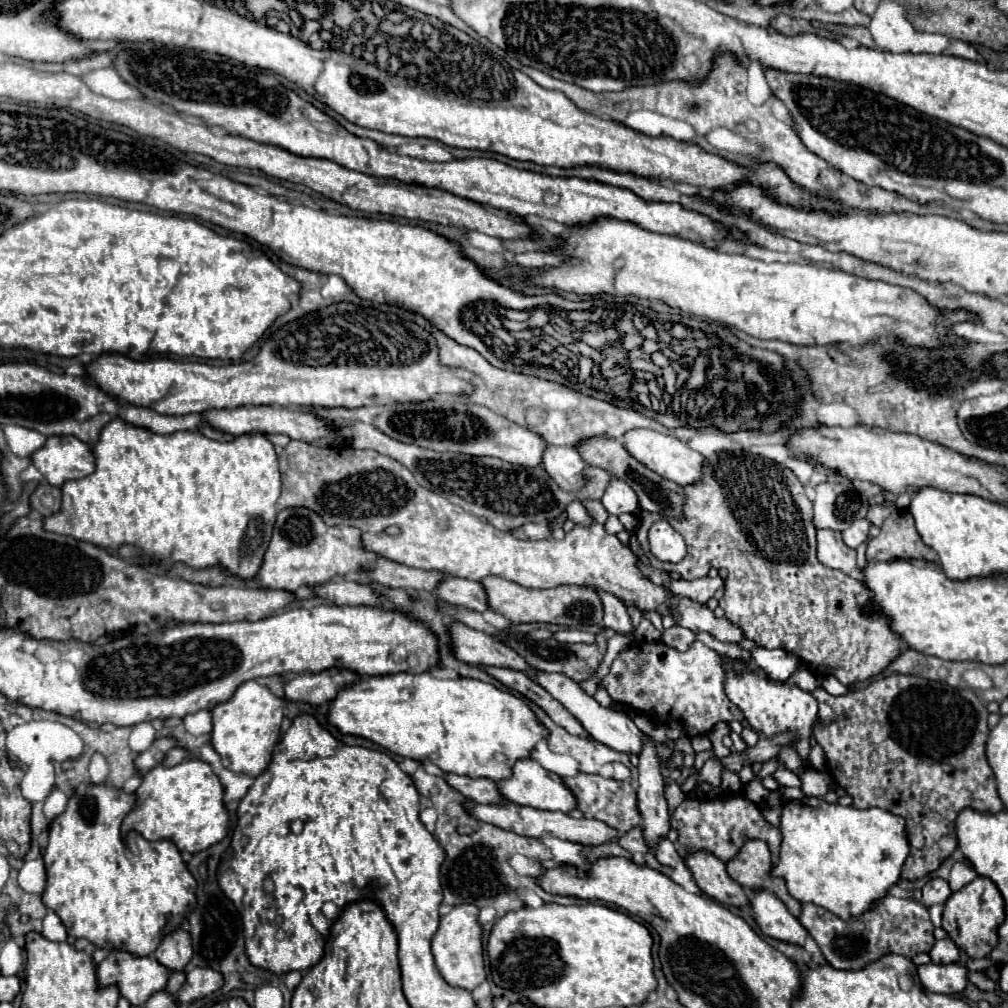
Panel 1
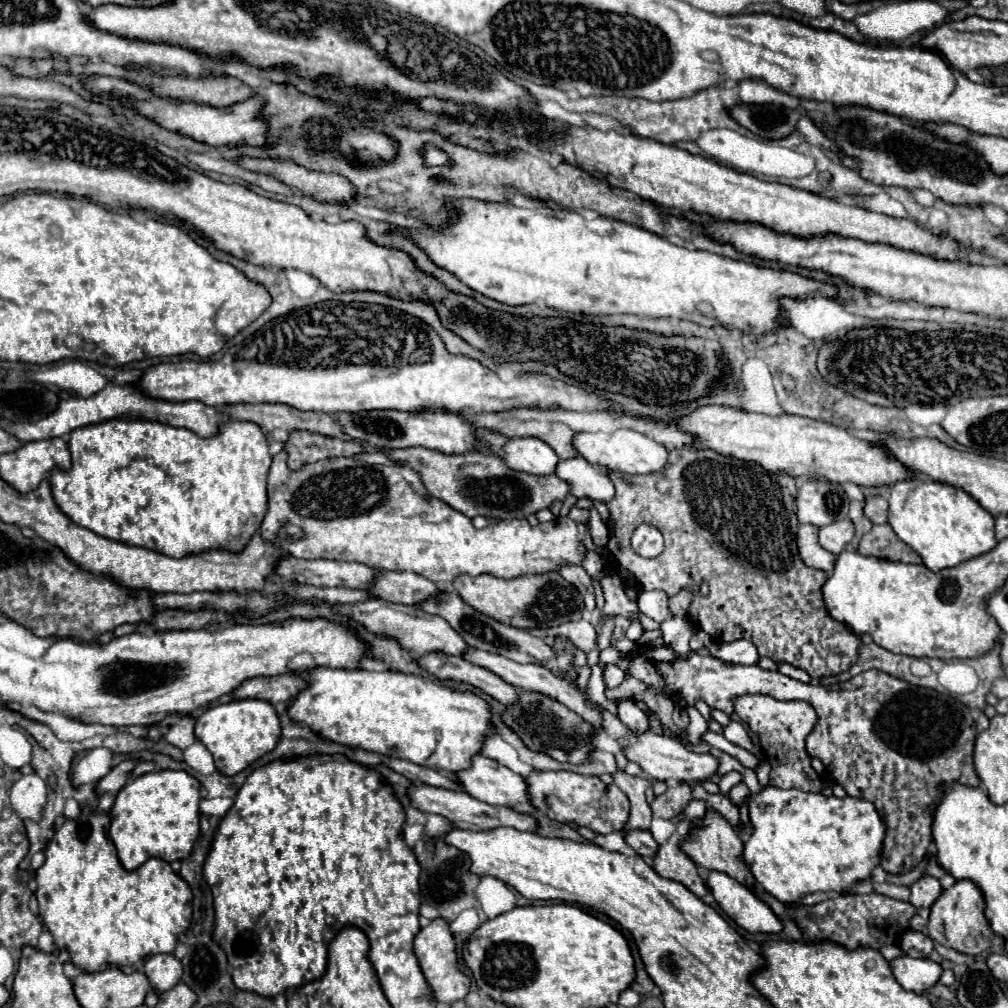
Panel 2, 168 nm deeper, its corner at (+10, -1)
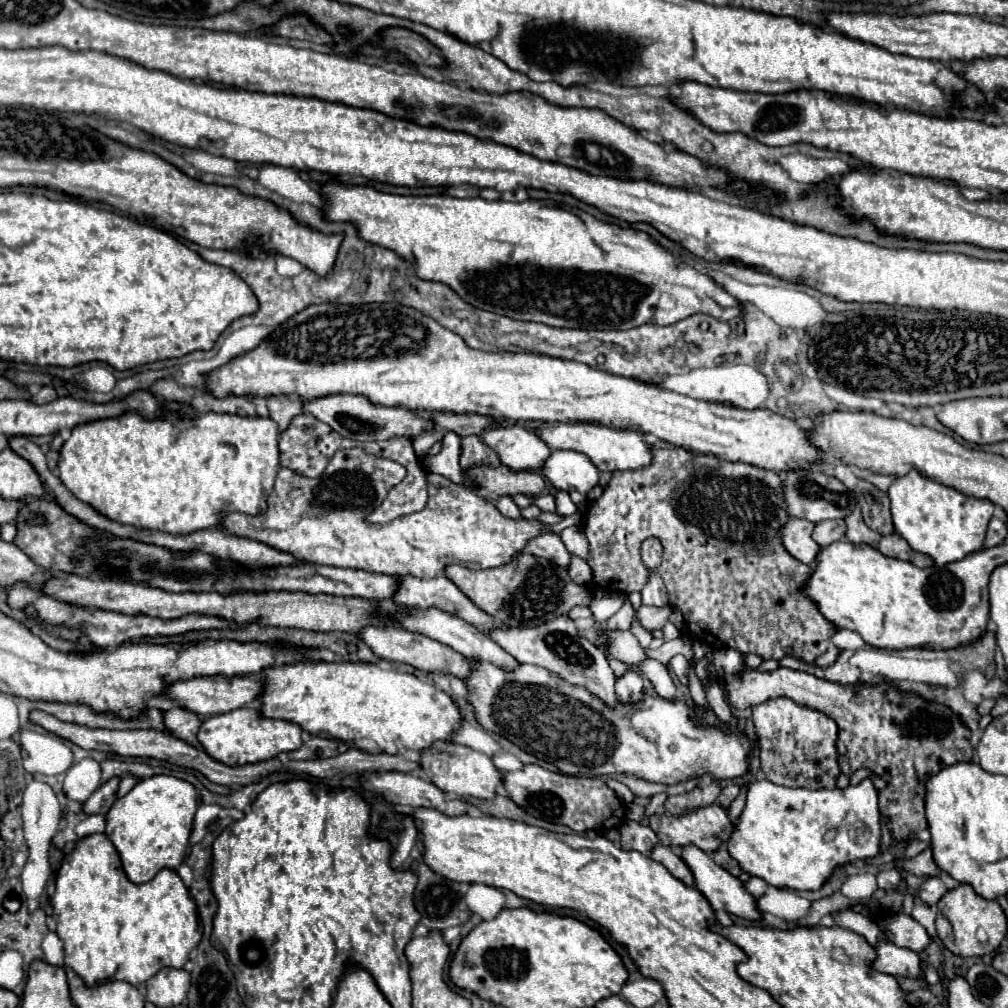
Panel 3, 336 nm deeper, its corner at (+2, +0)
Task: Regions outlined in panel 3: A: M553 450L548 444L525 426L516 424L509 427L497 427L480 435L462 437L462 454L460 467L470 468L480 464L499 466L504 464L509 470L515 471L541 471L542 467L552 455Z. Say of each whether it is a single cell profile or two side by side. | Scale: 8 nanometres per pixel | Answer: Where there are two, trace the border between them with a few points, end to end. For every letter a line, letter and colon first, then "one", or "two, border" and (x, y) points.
A: two, border (479, 435), (496, 454), (501, 463)

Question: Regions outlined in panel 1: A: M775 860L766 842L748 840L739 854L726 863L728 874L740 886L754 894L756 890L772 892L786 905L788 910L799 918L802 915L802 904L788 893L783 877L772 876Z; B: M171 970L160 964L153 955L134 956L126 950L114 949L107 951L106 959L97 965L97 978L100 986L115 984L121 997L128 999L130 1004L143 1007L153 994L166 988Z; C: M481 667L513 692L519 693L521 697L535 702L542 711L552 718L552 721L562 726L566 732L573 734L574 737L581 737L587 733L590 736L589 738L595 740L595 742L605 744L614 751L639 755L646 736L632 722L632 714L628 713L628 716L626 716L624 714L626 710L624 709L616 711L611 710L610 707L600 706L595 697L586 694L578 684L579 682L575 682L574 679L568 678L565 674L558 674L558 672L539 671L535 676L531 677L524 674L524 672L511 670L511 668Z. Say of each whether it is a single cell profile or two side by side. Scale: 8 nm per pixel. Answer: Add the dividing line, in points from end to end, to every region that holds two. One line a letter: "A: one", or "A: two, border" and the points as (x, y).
A: one
B: one
C: two, border (533, 676), (540, 685), (573, 715), (585, 732)

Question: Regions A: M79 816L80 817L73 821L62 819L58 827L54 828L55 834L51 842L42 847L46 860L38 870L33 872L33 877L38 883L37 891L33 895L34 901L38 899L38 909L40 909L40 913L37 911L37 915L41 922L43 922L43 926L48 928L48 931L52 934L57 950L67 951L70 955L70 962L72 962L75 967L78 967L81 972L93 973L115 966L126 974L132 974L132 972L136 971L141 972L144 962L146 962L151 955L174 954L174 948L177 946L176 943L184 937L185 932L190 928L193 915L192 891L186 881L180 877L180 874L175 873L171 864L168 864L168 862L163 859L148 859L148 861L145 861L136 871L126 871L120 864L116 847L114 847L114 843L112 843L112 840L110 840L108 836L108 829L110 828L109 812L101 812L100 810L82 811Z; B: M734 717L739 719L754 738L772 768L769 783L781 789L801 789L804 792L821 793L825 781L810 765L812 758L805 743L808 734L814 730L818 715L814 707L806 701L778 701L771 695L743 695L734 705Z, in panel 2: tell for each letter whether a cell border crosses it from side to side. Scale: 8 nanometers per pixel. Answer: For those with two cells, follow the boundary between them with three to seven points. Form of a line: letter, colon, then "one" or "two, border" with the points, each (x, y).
A: one
B: one

